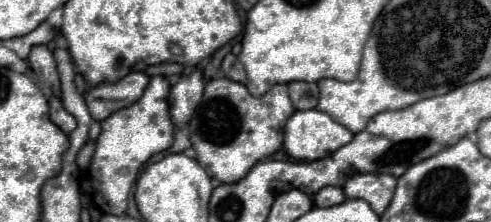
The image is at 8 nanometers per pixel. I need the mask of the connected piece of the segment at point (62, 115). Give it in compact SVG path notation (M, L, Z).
M49 98L49 106L51 106L51 112L49 112L49 118L53 120L53 124L57 124L65 134L71 134L77 126L75 118L63 108L61 100L59 98Z

